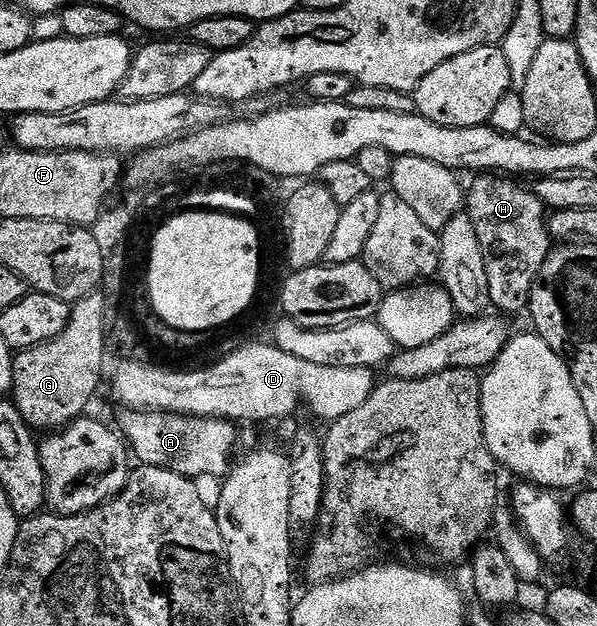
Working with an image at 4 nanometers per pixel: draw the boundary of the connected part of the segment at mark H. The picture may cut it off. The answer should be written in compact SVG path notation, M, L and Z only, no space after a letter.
M481 173L474 179L477 180L467 187L467 214L475 225L475 233L483 249L483 265L487 265L489 302L506 316L517 315L520 311L522 314L529 306L529 294L534 281L537 280L539 269L543 269L543 261L547 261L551 250L551 236L547 230L547 208L528 186L520 187L516 178L502 177L497 173Z

